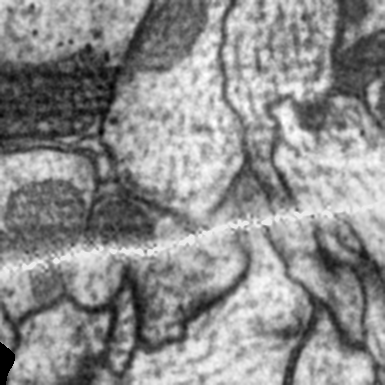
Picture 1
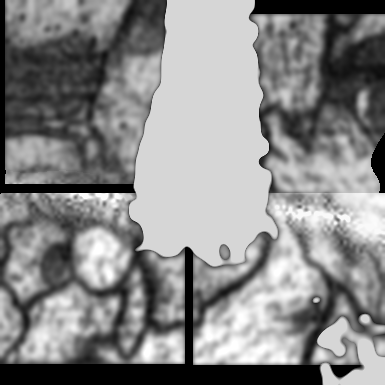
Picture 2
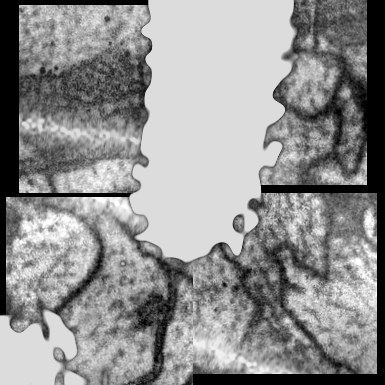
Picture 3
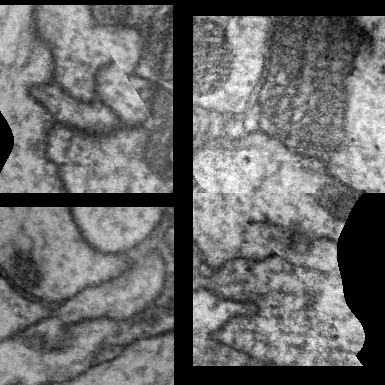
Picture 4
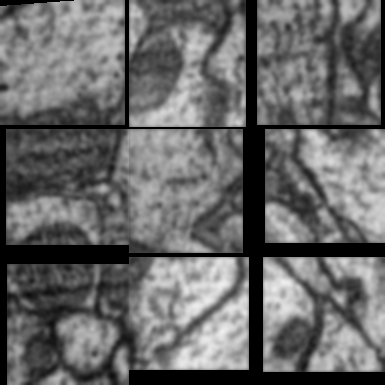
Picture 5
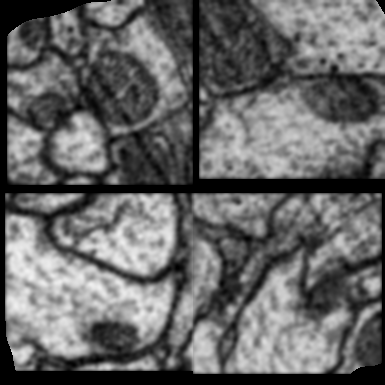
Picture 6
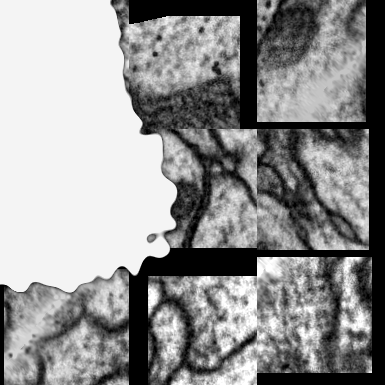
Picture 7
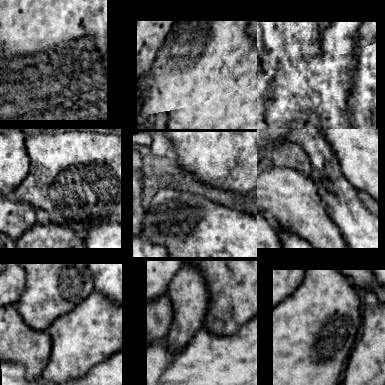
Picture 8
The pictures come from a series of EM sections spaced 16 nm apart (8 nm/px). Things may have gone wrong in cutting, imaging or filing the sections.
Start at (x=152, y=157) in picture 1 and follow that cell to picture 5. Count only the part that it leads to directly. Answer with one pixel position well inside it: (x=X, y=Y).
(x=155, y=170)

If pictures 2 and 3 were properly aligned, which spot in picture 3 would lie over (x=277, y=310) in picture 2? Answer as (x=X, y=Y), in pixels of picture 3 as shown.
(x=121, y=307)

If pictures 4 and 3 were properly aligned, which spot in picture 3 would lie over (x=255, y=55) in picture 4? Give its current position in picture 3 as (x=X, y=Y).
(x=92, y=170)

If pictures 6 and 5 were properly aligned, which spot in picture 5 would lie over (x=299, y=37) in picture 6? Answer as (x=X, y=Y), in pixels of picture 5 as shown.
(x=84, y=84)

